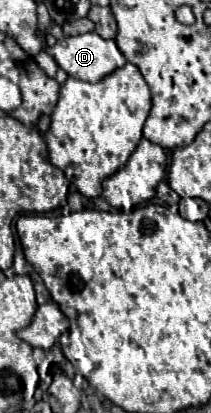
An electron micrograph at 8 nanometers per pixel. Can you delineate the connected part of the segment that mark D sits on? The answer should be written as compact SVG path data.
M96 32L66 36L48 48L48 54L72 78L86 82L98 82L126 64L116 42L104 40Z

